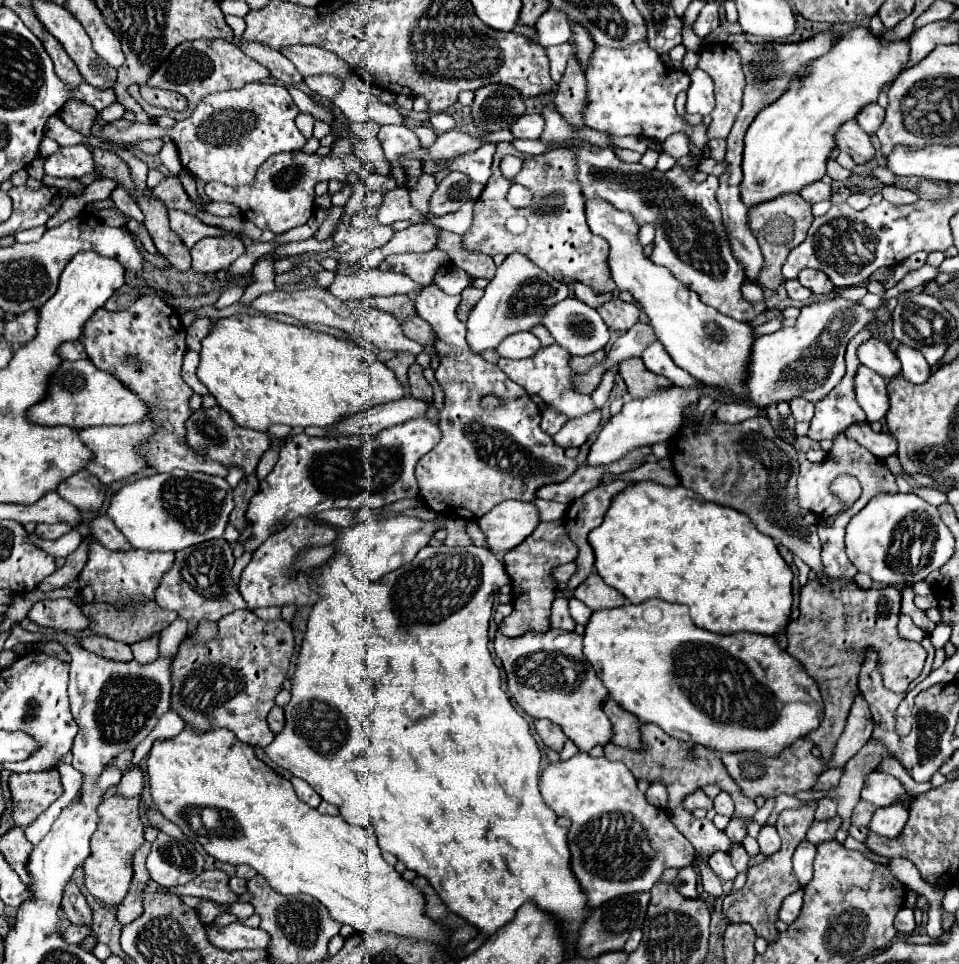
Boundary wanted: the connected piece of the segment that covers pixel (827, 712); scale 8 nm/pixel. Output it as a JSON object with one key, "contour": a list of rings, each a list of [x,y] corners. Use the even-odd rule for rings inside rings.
{"contour":[[[828,577],[824,583],[820,579],[814,579],[802,587],[800,617],[788,625],[786,637],[788,637],[788,653],[804,665],[804,669],[808,671],[808,675],[812,675],[812,679],[816,679],[824,695],[824,719],[816,731],[806,735],[806,739],[812,739],[814,745],[820,747],[824,763],[828,763],[828,759],[832,757],[836,739],[844,731],[850,707],[858,695],[858,673],[860,665],[866,659],[866,649],[874,649],[878,653],[880,675],[884,679],[886,689],[892,689],[894,693],[904,693],[908,689],[908,683],[920,675],[926,661],[926,651],[922,645],[914,645],[898,637],[896,631],[898,615],[900,615],[900,591],[896,591],[894,587],[860,589],[854,579],[838,579],[838,577]]]}

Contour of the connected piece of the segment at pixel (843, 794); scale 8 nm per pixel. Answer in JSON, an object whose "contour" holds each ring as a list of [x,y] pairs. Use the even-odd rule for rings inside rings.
{"contour":[[[870,739],[844,767],[842,777],[838,787],[830,789],[830,791],[801,791],[795,797],[802,802],[820,801],[824,797],[828,799],[836,799],[838,803],[838,815],[844,819],[842,827],[844,831],[850,829],[850,813],[854,809],[854,805],[860,801],[860,791],[866,783],[866,777],[878,767],[878,763],[882,761],[882,757],[890,757],[890,753],[880,747],[880,743],[876,743],[874,739]]]}

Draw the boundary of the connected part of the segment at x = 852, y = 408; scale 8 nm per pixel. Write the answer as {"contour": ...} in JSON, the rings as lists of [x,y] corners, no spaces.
{"contour":[[[862,329],[860,333],[856,333],[856,335],[850,339],[848,349],[846,349],[846,375],[844,375],[844,379],[840,381],[840,385],[838,385],[832,393],[828,393],[820,403],[816,403],[816,413],[814,413],[814,417],[812,417],[812,421],[810,421],[810,429],[808,429],[808,437],[810,437],[810,439],[814,439],[814,441],[834,439],[834,437],[836,437],[836,431],[840,431],[840,429],[846,429],[846,427],[850,427],[850,425],[854,425],[854,423],[868,423],[862,407],[856,403],[854,377],[856,377],[856,371],[858,371],[858,367],[860,367],[860,361],[858,361],[858,357],[856,357],[856,349],[858,349],[862,343],[866,343],[870,337],[872,337],[870,331],[868,331],[868,329]]]}

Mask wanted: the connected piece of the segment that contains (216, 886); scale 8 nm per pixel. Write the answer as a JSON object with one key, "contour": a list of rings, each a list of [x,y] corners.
{"contour":[[[220,869],[214,871],[202,871],[192,883],[186,883],[184,887],[170,889],[174,895],[194,895],[202,899],[212,899],[216,903],[236,903],[238,895],[230,891],[228,887],[228,875]]]}

